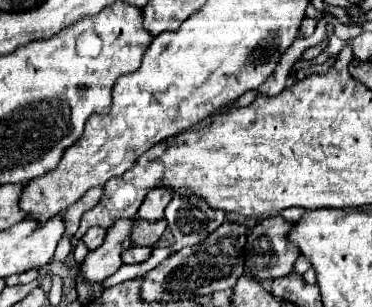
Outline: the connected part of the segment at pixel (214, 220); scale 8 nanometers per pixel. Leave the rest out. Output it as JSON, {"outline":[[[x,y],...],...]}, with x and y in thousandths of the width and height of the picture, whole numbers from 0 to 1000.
{"outline":[[[465,645],[444,678],[444,717],[470,775],[465,814],[487,814],[546,788],[546,775],[605,723],[605,697],[567,684],[551,658],[535,658],[535,645]]]}

